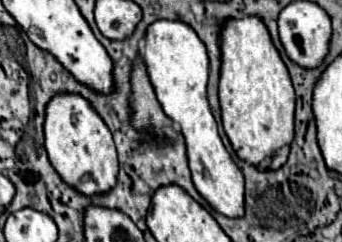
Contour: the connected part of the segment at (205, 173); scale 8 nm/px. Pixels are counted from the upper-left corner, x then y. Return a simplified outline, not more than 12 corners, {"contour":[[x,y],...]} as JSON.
{"contour":[[185,22],[147,28],[143,58],[181,126],[197,192],[245,214],[243,174],[207,102],[209,58]]}

